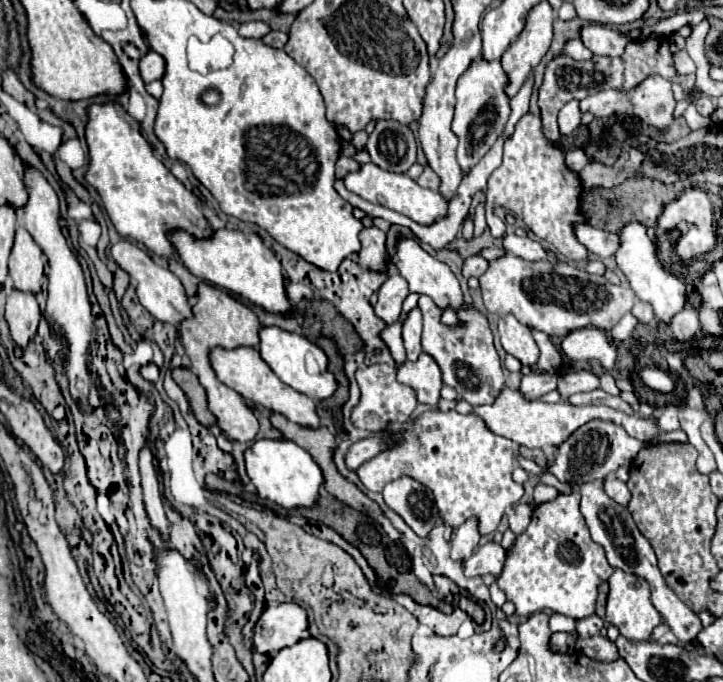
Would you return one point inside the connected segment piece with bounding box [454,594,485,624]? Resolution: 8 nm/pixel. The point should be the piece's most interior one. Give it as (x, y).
(473, 609)

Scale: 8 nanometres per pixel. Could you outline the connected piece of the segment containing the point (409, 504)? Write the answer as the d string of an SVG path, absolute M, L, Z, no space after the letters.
M401 476L383 488L383 498L419 536L427 536L437 522L437 506L421 482Z

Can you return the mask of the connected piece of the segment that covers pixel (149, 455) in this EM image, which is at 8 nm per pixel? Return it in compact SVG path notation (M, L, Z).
M147 444L139 452L139 470L141 470L141 486L143 486L145 508L147 508L149 520L153 524L153 528L159 530L161 538L167 540L169 538L167 536L169 534L169 522L167 522L165 510L163 510L163 496L161 496L157 472L153 466L153 452Z

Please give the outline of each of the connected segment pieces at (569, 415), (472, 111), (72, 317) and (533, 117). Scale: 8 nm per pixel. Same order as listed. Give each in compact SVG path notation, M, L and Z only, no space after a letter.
M503 388L501 394L497 396L493 406L477 406L473 408L473 412L477 416L481 416L489 430L493 430L495 434L509 438L513 442L517 442L519 446L527 446L527 448L541 448L541 446L559 446L561 442L565 442L565 438L569 438L569 434L577 432L585 422L591 420L605 420L605 422L613 422L623 426L633 438L649 444L649 442L657 442L659 440L659 424L655 420L649 418L641 418L641 416L631 416L625 412L617 412L613 408L607 406L571 406L567 402L557 402L557 404L547 404L541 400L525 400L521 398L519 392L513 392L509 388Z
M477 58L471 62L471 66L461 74L457 80L457 108L455 108L455 120L453 120L453 132L459 138L457 146L457 162L467 172L473 168L481 156L487 154L487 150L495 144L497 136L501 136L505 122L511 114L509 110L509 96L505 94L505 70L501 70L501 60L483 60Z
M25 166L23 172L23 182L27 186L27 202L25 206L19 206L17 212L17 224L23 226L31 238L39 244L39 248L43 250L45 258L47 258L47 280L49 280L49 288L47 288L47 308L45 308L45 316L49 322L59 324L63 328L63 336L67 340L67 350L69 350L69 358L63 362L67 376L69 376L69 390L71 396L81 400L87 398L93 378L91 378L91 370L87 366L87 354L93 348L93 316L91 316L91 304L85 292L85 278L83 278L83 270L79 260L75 258L75 254L71 252L65 236L61 234L61 226L59 226L59 198L55 194L55 190L51 188L51 184L45 180L45 176L33 168L33 166Z
M527 112L517 122L513 134L505 140L501 166L489 176L485 190L485 208L487 212L497 206L507 208L515 216L519 216L537 238L549 242L565 258L583 262L587 260L589 252L579 244L573 228L575 224L587 220L587 216L581 212L579 188L581 178L577 172L567 168L565 152L543 136L541 116Z

